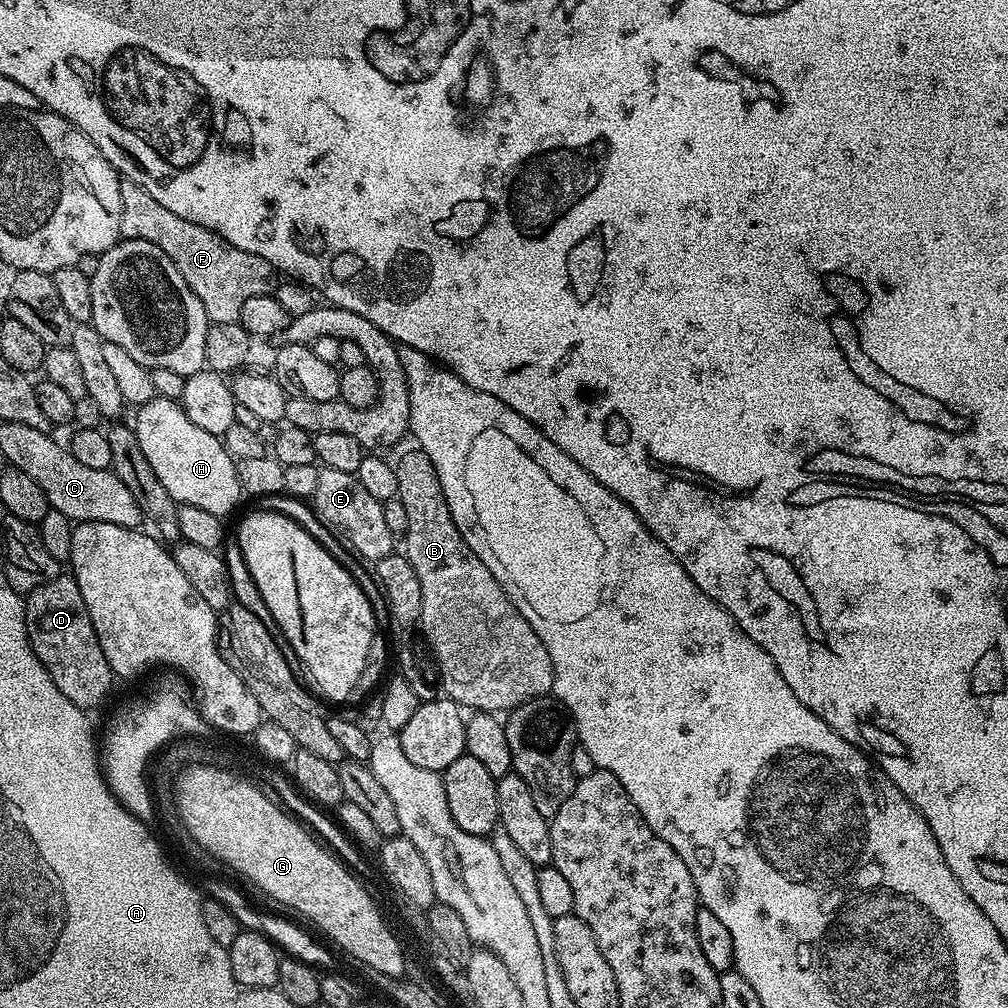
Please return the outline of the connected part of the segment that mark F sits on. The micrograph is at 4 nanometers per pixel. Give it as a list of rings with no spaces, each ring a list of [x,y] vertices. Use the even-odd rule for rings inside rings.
[[[121,179],[122,222],[120,235],[125,240],[145,240],[154,242],[174,266],[178,266],[178,274],[186,278],[186,286],[194,290],[198,302],[202,302],[202,310],[206,310],[209,321],[214,324],[237,322],[242,314],[242,305],[249,298],[269,295],[277,287],[277,273],[266,262],[266,258],[258,258],[258,254],[246,254],[246,250],[238,250],[238,246],[230,246],[216,232],[206,230],[206,226],[198,226],[194,222],[186,222],[186,218],[178,218],[166,206],[159,204],[142,186],[133,180]]]

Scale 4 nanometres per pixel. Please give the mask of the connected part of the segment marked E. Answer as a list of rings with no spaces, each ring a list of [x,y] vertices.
[[[320,468],[318,486],[310,498],[310,505],[324,524],[329,524],[364,560],[375,562],[393,555],[394,535],[386,526],[382,501],[373,496],[358,482],[355,472]]]

